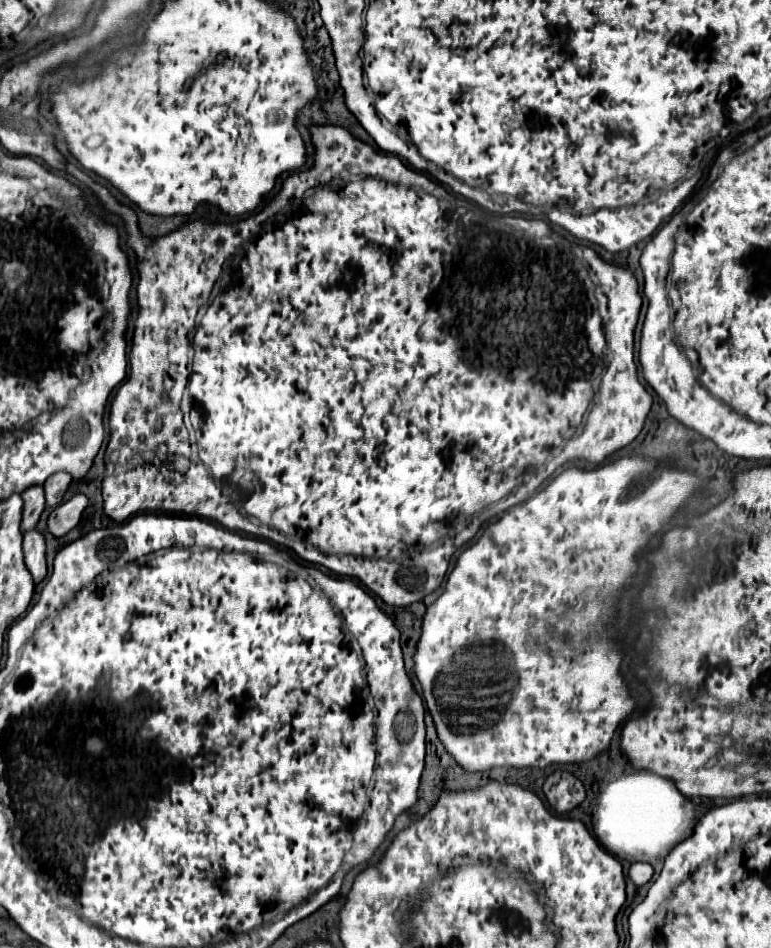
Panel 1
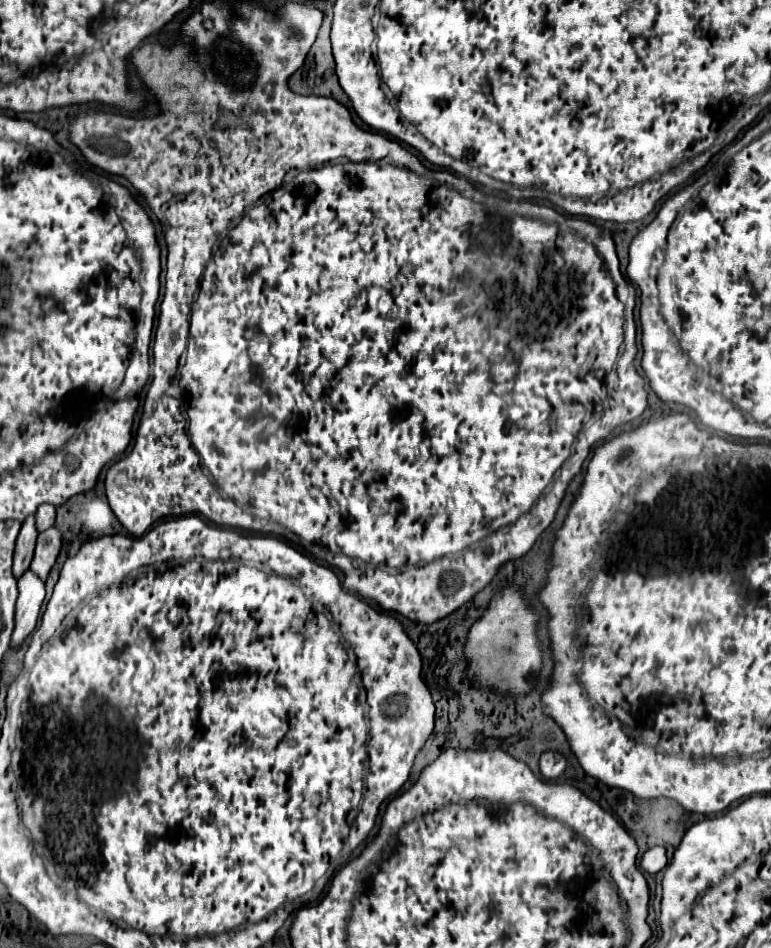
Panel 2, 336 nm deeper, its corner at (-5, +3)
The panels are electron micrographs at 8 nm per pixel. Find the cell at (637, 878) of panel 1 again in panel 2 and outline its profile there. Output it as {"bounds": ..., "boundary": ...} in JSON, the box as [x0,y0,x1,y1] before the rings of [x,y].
{"bounds":[640,847,666,873],"boundary":[[[652,847],[648,849],[644,855],[642,855],[642,861],[640,861],[640,867],[648,873],[658,873],[666,867],[666,849],[664,847]]]}

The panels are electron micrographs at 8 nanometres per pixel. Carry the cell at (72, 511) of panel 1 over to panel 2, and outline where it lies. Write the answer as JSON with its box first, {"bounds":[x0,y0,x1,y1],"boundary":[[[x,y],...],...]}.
{"bounds":[30,525,62,581],"boundary":[[[56,525],[52,529],[38,533],[36,551],[34,551],[34,559],[32,559],[30,569],[34,573],[38,573],[38,577],[42,577],[44,581],[46,581],[52,565],[56,563],[60,547],[62,547],[62,531]]]}

